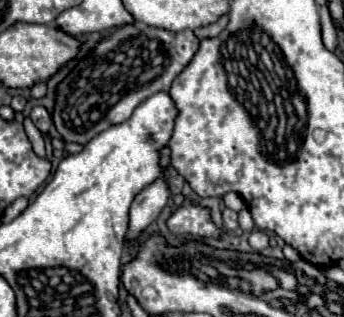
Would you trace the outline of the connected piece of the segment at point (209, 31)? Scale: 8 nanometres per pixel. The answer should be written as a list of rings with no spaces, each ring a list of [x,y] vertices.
[[[227,16],[219,18],[215,24],[197,28],[197,30],[193,30],[193,32],[195,32],[195,36],[197,36],[199,40],[205,40],[205,38],[215,38],[215,36],[219,36],[219,34],[225,30],[225,26],[227,26]]]

